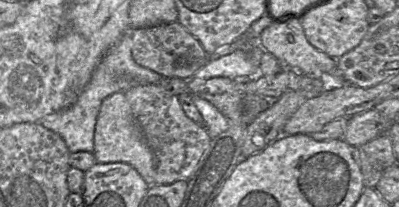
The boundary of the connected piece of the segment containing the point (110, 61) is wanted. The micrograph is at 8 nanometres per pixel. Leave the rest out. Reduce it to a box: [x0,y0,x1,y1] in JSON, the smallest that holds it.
[39,28,164,153]

